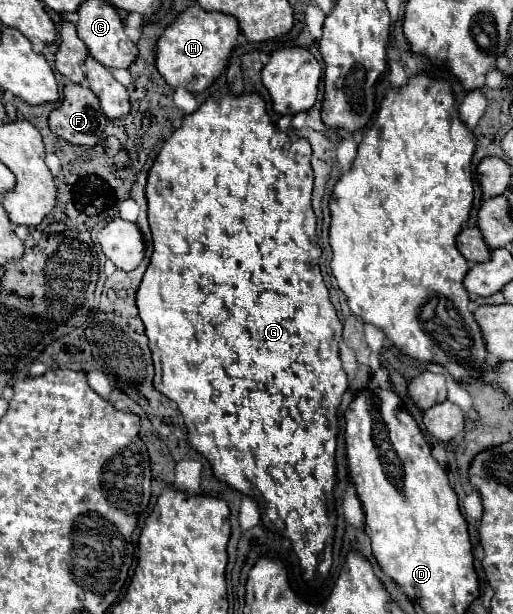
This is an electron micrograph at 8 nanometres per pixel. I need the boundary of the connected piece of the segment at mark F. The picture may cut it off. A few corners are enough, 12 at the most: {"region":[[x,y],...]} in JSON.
{"region":[[67,84],[49,128],[73,146],[103,140],[107,118],[91,88]]}

